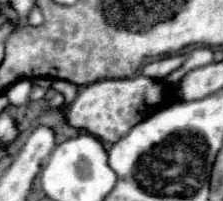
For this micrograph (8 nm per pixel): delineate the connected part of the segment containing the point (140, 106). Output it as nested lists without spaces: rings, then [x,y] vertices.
[[[144,75],[130,79],[102,79],[86,87],[80,87],[78,97],[70,105],[70,113],[66,115],[70,125],[96,135],[102,141],[116,143],[122,137],[126,137],[136,123],[148,119],[166,101],[170,101],[170,95],[174,93],[178,95],[178,91],[180,91],[180,81],[166,83],[164,79],[148,79]]]

